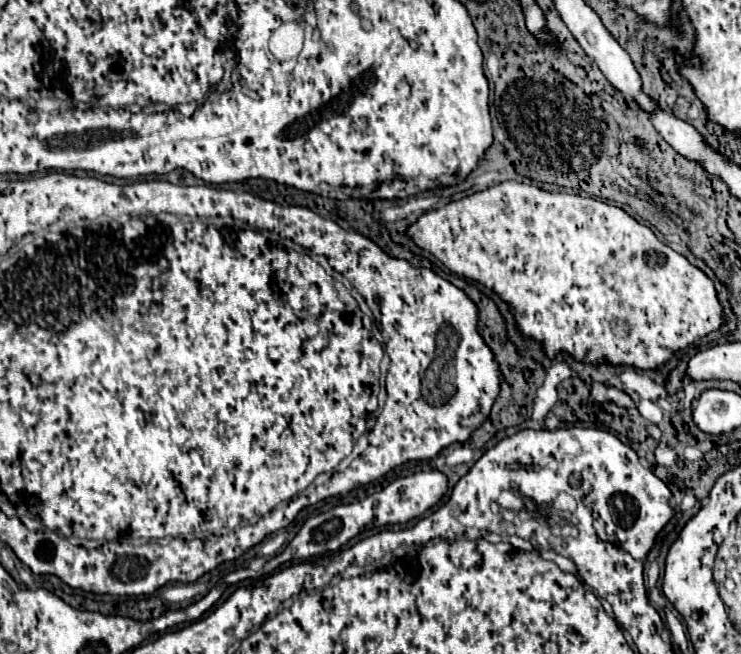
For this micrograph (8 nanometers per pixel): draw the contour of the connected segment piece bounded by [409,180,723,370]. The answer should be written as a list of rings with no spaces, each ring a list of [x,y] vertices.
[[[513,180],[501,182],[489,190],[477,192],[477,194],[467,196],[457,202],[449,202],[447,206],[443,206],[439,210],[431,210],[431,212],[423,214],[409,228],[409,236],[415,240],[417,246],[421,246],[427,252],[431,252],[433,256],[437,256],[455,274],[477,280],[477,282],[485,284],[487,288],[493,288],[503,300],[507,300],[513,308],[519,330],[525,336],[539,340],[549,358],[553,358],[561,352],[569,352],[577,360],[591,362],[591,364],[597,364],[601,360],[609,360],[615,366],[635,366],[635,368],[643,368],[643,370],[657,368],[657,366],[665,364],[677,348],[685,348],[687,344],[695,342],[695,338],[701,338],[711,330],[717,330],[723,322],[723,312],[721,312],[721,304],[717,300],[715,286],[701,270],[691,266],[685,256],[681,256],[675,250],[671,250],[669,246],[661,244],[649,226],[639,224],[629,214],[625,214],[621,208],[609,206],[609,204],[593,200],[593,198],[583,198],[583,196],[563,194],[563,192],[545,192],[541,188],[527,186],[527,184],[513,182]]]

